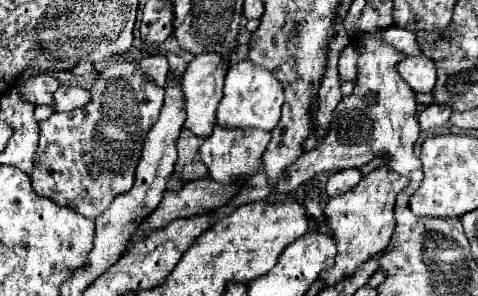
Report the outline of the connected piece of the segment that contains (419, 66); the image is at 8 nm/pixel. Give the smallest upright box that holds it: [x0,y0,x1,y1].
[397,56,437,92]

